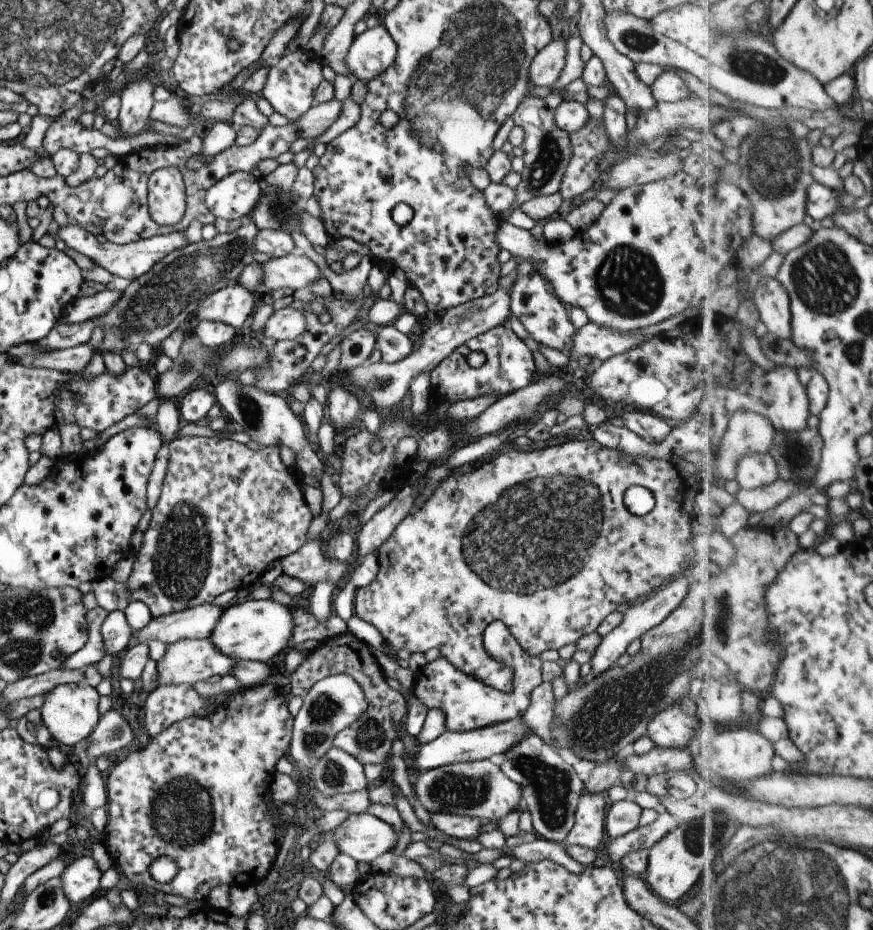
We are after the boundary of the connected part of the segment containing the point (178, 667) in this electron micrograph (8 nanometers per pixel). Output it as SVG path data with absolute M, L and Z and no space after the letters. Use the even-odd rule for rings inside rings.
M210 638L178 640L172 646L168 646L164 658L160 658L160 662L156 662L157 686L166 686L167 684L192 685L196 682L209 681L210 678L216 680L225 674L231 674L236 662L235 658L228 658L228 655L216 650L216 646L212 644Z

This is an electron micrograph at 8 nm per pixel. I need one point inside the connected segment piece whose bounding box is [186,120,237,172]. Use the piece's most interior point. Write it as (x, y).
(221, 136)

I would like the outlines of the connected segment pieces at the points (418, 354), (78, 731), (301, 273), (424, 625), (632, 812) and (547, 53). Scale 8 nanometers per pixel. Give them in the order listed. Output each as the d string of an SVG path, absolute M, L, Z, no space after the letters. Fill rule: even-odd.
M498 287L498 290L492 294L445 310L436 325L430 326L428 330L422 332L421 346L408 358L395 363L385 363L382 360L374 363L367 362L343 373L348 376L352 386L356 386L360 390L364 389L364 394L370 396L376 409L390 410L408 394L410 384L416 376L434 370L446 356L454 352L455 348L468 342L471 338L480 336L495 326L503 324L511 314L510 298L508 290Z
M86 679L80 682L61 684L53 688L44 696L44 704L41 708L41 719L57 744L76 746L84 738L92 734L100 720L98 713L98 701L100 695L96 687L92 687Z
M312 255L274 257L260 264L262 266L263 290L266 294L278 288L306 288L320 278L321 270Z
M589 434L584 440L571 440L560 445L528 451L513 448L503 449L494 460L482 466L466 469L464 474L450 474L438 484L434 494L418 510L405 516L392 536L378 548L379 570L368 586L357 588L354 599L354 615L378 628L389 648L408 652L427 652L437 648L441 656L464 674L496 688L498 693L512 690L512 668L504 661L495 659L489 646L483 642L485 628L493 620L502 620L509 628L522 650L530 656L539 657L546 650L558 650L584 635L596 632L602 620L614 612L622 603L633 603L639 596L649 596L676 577L689 575L692 568L700 564L690 539L698 526L698 519L691 512L690 495L695 488L700 470L678 463L672 458L632 458L622 450L612 450L598 444ZM642 485L652 492L654 508L648 514L635 515L624 504L624 492L629 486Z
M624 799L609 802L606 811L605 828L611 838L625 835L639 827L642 809L634 801Z
M564 34L536 54L536 58L532 60L532 64L528 68L528 78L534 86L551 88L560 78L566 64L566 46L568 46L568 42L567 36Z

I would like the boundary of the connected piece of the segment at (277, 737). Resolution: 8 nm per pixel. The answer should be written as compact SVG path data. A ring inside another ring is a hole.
M269 681L264 682L262 685L241 688L239 691L230 693L225 703L216 705L210 711L207 711L205 715L184 718L183 721L176 722L175 725L168 726L160 734L151 737L146 747L137 749L132 747L125 751L122 756L118 756L118 764L112 768L108 782L106 782L108 812L107 823L102 836L109 857L115 866L120 866L120 869L130 882L146 884L146 886L155 888L164 894L182 896L189 901L201 900L204 902L215 886L226 884L239 886L240 888L256 887L268 876L274 864L276 854L278 854L281 839L276 837L276 826L272 822L266 798L270 798L270 793L272 793L271 785L277 773L277 763L288 755L292 738L293 716L288 711L288 702L286 701L285 694L281 693L277 684L270 683ZM163 855L170 856L176 862L176 866L178 866L178 874L168 884L156 882L150 876L150 864L156 858L160 858Z

